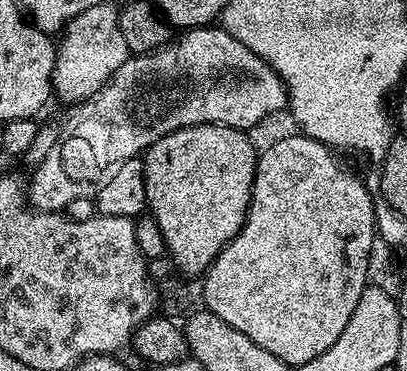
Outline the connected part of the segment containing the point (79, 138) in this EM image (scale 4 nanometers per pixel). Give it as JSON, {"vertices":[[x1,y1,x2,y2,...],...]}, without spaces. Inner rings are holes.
{"vertices":[[216,25,202,26,200,28,189,28,173,41,164,46,160,46,158,50,151,50,147,54,133,54,125,61,123,65,115,73,109,77,109,82,103,88,99,88,99,92,95,92,88,102,80,103,76,107,77,110,69,118,69,123,60,127,60,134,55,144,51,147,51,152,47,154,47,160,43,160,43,164,39,164,33,171,33,179,27,182,27,202,34,211,37,212,61,212,71,204,73,200,82,199,83,197,96,199,97,194,103,188,103,184,107,184,107,180,111,180,111,176,115,176,115,172,119,172,119,168,123,168,123,164,127,160,144,155,149,147,155,145,163,136,167,136,176,130,182,130,185,126,230,126,236,130,246,132,252,131,252,126,260,124,264,118,269,118,272,114,283,111,289,104,289,91,285,85,285,81,275,73,274,70,267,65,259,56,255,56,255,52,251,52,251,48,247,48,243,44,239,44,239,40,235,40,235,36,231,36,223,28]]}

